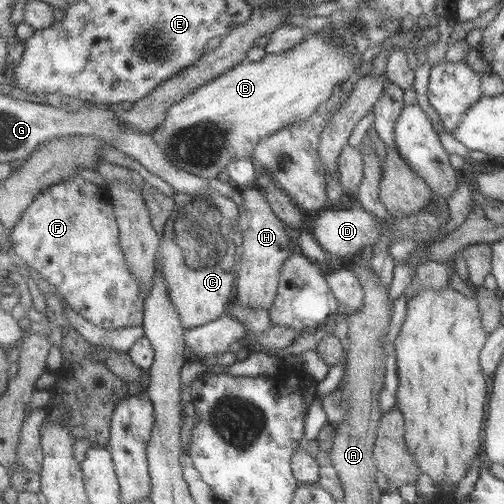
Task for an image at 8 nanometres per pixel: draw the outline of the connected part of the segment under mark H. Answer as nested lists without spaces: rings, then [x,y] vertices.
[[[257,185],[241,189],[245,204],[240,207],[244,214],[244,223],[238,229],[242,234],[242,258],[237,264],[237,282],[235,297],[241,306],[270,310],[278,295],[281,269],[285,261],[293,254],[293,240],[289,226],[276,215],[269,204],[265,192]]]

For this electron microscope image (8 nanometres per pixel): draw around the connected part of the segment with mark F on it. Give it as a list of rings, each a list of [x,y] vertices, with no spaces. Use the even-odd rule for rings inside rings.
[[[74,175],[44,190],[35,197],[11,231],[9,247],[20,260],[38,271],[41,278],[55,286],[55,291],[63,295],[65,303],[69,303],[93,324],[106,329],[141,326],[144,323],[146,299],[141,296],[141,284],[131,272],[121,247],[121,230],[109,194],[111,181],[105,181],[99,185]]]

